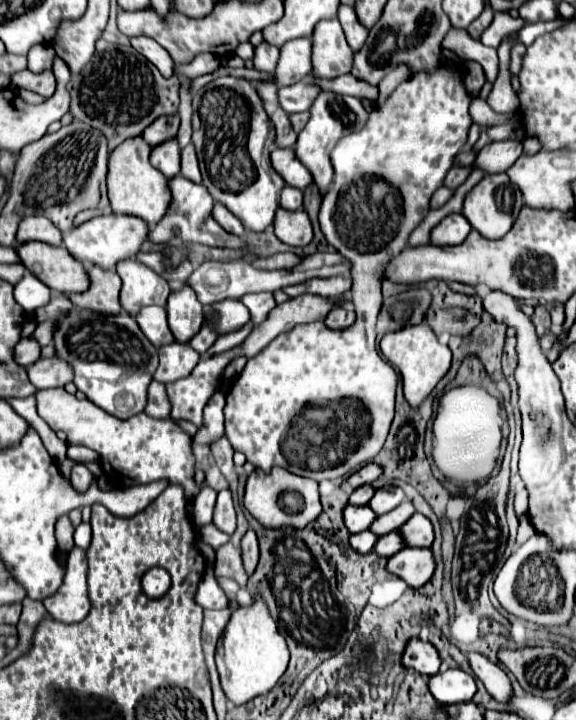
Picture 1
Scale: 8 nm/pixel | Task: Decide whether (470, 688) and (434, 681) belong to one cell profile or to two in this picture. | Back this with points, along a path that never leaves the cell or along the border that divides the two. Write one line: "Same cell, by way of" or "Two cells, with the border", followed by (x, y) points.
Same cell, by way of (438, 685)

